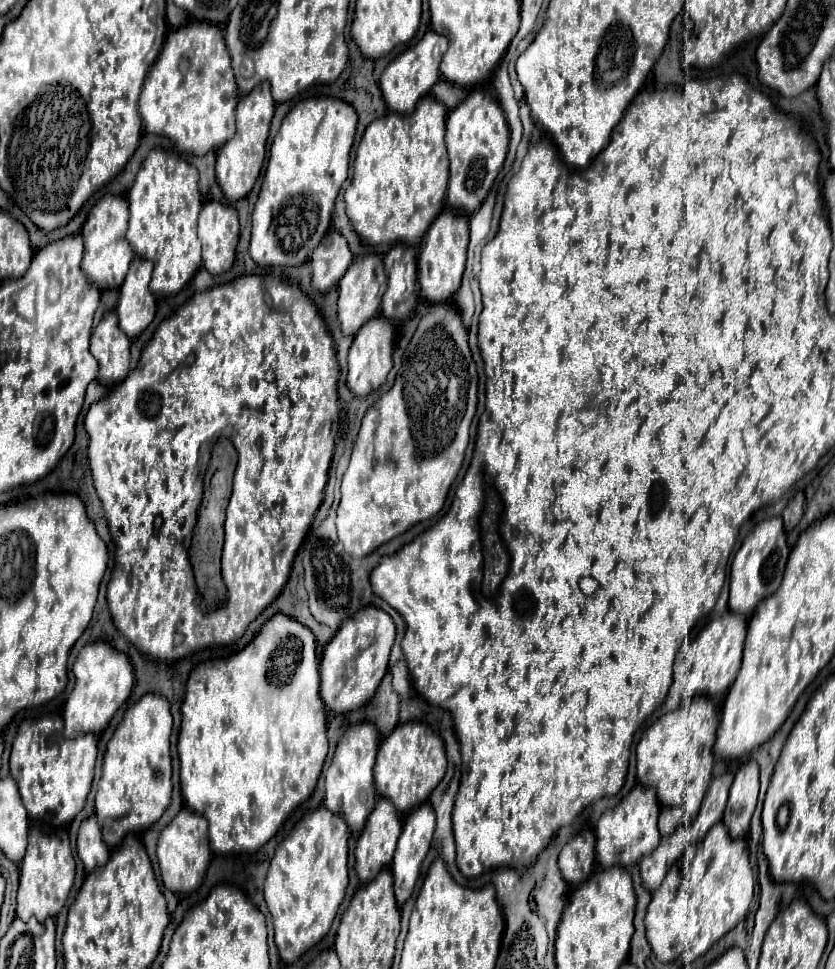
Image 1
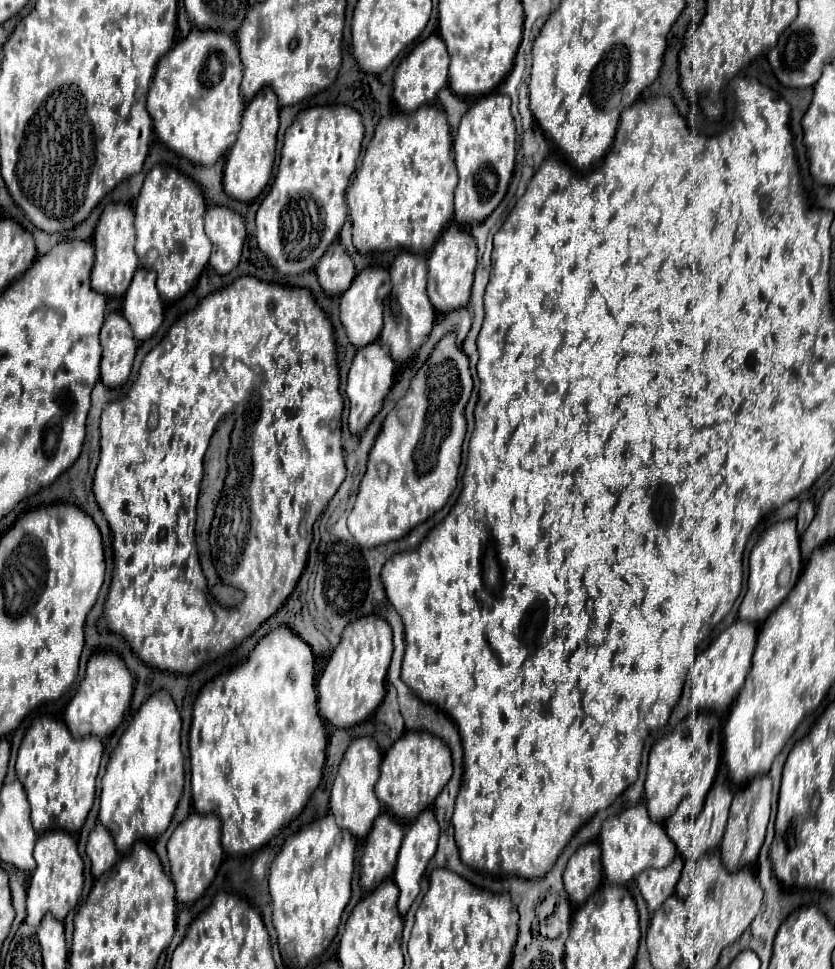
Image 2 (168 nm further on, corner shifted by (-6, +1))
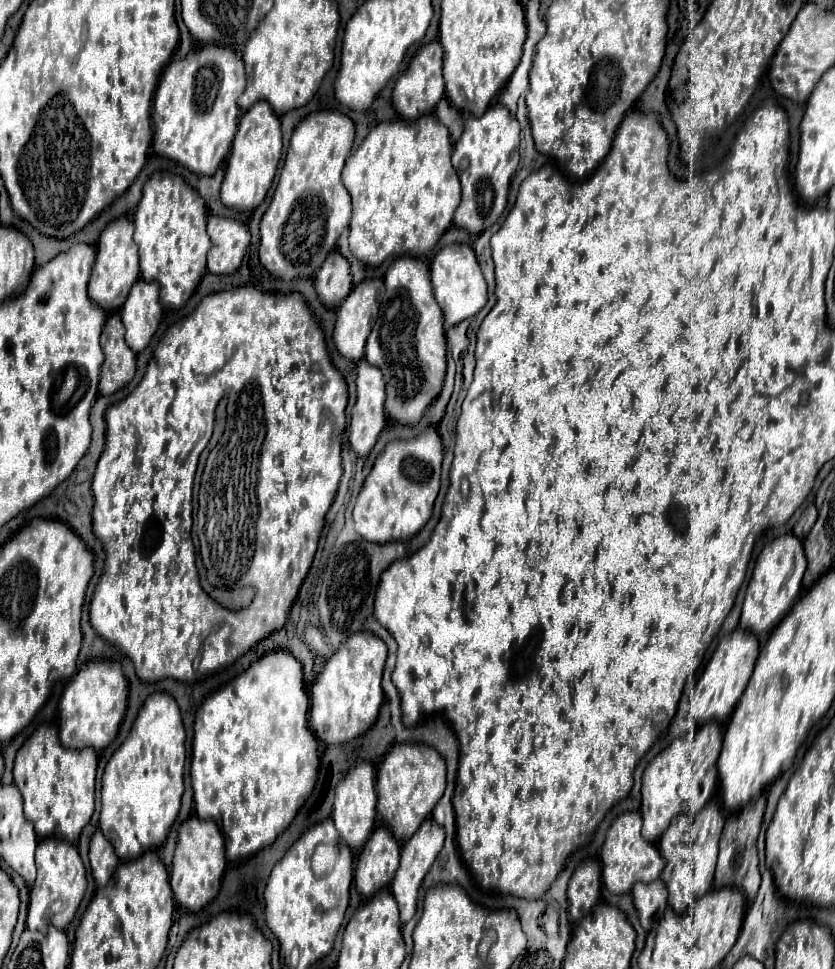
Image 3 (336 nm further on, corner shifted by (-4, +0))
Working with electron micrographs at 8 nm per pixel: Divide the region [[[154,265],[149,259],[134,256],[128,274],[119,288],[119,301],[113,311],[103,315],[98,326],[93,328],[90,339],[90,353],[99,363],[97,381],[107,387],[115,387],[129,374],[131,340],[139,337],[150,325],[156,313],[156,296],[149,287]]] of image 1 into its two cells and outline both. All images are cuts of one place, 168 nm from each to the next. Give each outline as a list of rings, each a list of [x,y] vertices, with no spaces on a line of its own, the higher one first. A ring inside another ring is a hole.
[[[134,256],[123,285],[119,288],[119,301],[115,313],[120,329],[123,329],[130,340],[144,332],[157,311],[157,297],[149,287],[153,267],[149,259]]]
[[[115,310],[106,312],[98,326],[93,328],[90,353],[99,363],[97,381],[115,387],[129,374],[131,340],[119,327]]]

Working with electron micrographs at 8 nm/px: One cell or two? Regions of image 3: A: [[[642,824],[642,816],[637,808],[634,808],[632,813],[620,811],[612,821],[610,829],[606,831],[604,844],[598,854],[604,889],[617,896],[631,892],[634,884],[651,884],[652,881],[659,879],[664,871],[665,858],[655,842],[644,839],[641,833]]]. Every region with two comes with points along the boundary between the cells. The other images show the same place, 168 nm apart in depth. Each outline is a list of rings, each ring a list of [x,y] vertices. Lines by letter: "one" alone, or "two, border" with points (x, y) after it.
A: one

